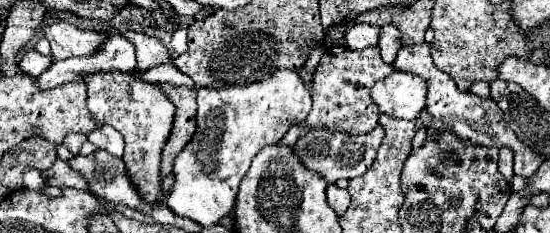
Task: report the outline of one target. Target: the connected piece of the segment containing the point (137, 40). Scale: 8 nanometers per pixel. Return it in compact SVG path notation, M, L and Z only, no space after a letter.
M124 31L120 33L120 37L126 37L130 43L134 43L138 69L148 69L170 61L170 53L156 37L148 37L146 33L136 33L136 31Z

